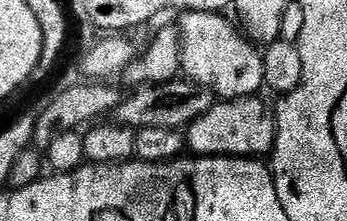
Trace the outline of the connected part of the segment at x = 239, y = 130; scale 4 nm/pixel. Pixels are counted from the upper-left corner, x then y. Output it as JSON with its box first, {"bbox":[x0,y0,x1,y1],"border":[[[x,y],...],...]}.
{"bbox":[184,95,277,158],"border":[[[254,95],[218,100],[211,111],[199,115],[184,130],[188,152],[199,157],[264,158],[277,138],[277,118],[271,105],[261,99]]]}

